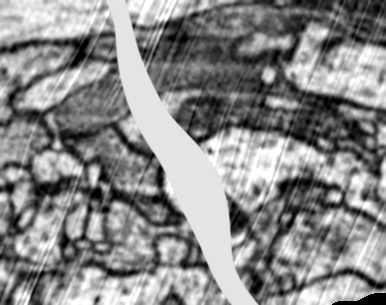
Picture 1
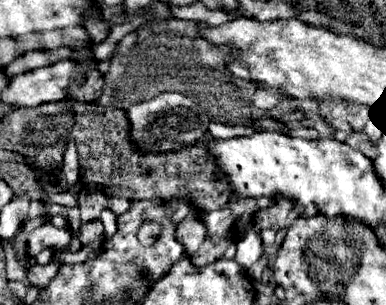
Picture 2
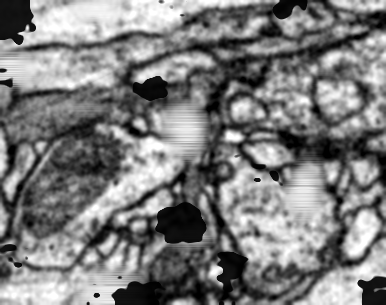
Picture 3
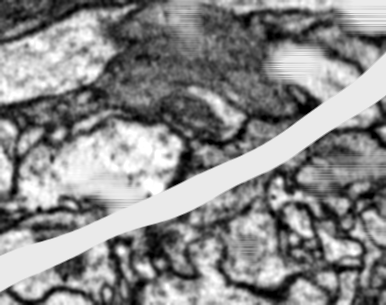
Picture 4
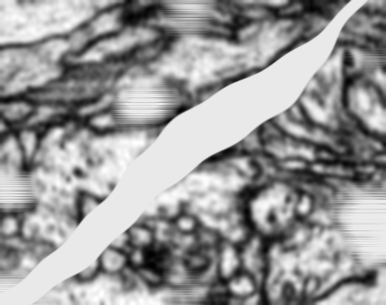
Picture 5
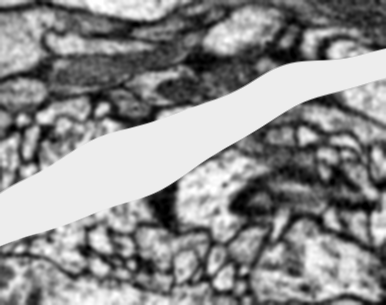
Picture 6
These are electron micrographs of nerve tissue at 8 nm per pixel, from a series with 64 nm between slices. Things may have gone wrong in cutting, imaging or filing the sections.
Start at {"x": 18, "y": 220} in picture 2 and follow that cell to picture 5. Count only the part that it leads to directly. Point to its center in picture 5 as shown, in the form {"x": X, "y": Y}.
{"x": 4, "y": 169}

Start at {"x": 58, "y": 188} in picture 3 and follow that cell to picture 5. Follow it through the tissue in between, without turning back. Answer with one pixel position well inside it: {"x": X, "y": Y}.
{"x": 75, "y": 156}

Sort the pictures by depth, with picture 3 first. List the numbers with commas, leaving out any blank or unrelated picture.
3, 5, 6, 1, 4, 2

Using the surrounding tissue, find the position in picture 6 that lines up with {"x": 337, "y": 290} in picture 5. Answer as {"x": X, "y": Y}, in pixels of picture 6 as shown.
{"x": 338, "y": 299}

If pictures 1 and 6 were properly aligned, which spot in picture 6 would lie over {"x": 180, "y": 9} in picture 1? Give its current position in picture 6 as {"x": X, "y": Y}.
{"x": 169, "y": 4}

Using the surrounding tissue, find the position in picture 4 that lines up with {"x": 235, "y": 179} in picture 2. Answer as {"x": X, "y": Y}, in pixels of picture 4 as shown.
{"x": 154, "y": 172}

